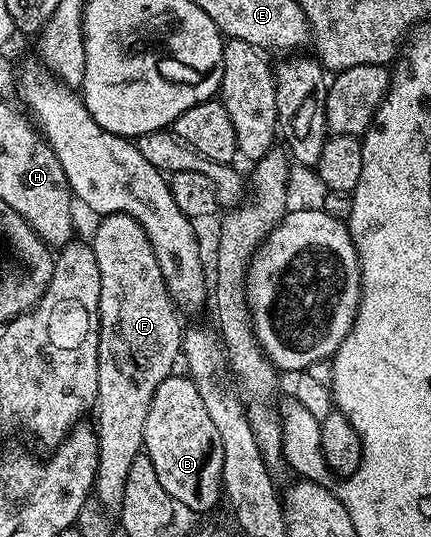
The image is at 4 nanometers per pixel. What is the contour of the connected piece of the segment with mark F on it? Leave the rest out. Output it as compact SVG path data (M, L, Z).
M107 214L94 230L92 245L96 265L100 268L100 312L98 313L98 475L94 480L93 493L103 507L121 507L124 500L124 480L128 480L128 467L138 454L143 453L142 433L144 420L148 420L148 408L156 388L165 378L175 373L182 353L184 325L178 319L179 307L168 292L156 252L136 220L127 214Z

